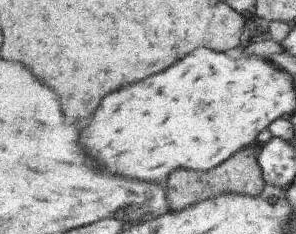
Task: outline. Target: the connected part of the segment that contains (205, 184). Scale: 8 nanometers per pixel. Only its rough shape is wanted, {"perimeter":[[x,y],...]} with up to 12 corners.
{"perimeter":[[258,150],[239,151],[207,172],[178,170],[169,213],[227,192],[266,188]]}

